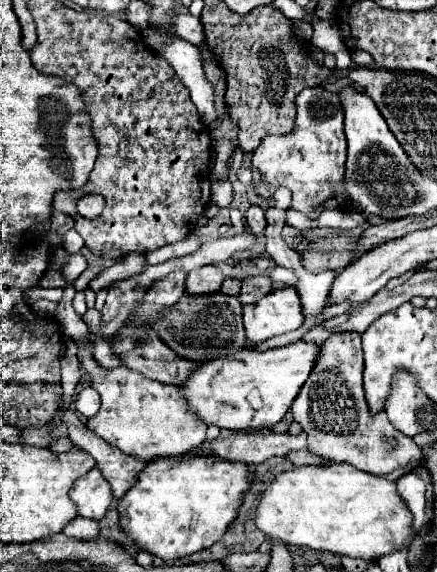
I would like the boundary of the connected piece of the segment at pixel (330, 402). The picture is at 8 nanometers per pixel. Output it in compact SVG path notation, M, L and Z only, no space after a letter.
M332 335L328 343L322 343L318 367L314 367L306 385L298 393L292 415L308 435L306 451L324 459L324 465L350 463L366 473L396 481L420 465L420 447L394 429L386 411L378 411L376 415L370 413L362 385L362 371L364 359L360 335Z

